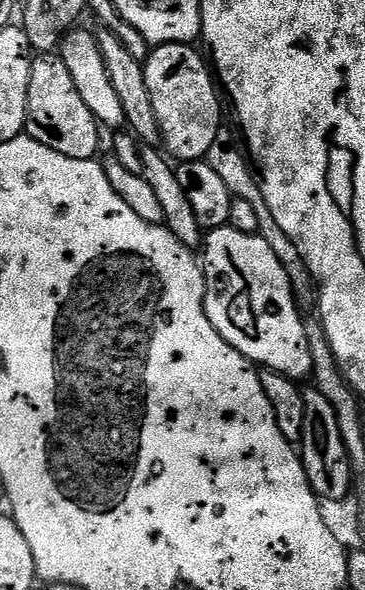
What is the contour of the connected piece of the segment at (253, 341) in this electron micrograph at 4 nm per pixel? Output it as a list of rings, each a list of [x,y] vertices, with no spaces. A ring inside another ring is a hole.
[[[228,227],[211,229],[204,234],[203,272],[205,274],[205,314],[222,339],[239,351],[254,366],[274,369],[294,379],[308,378],[313,372],[311,347],[305,334],[306,322],[296,309],[291,283],[283,266],[271,251],[270,244],[256,233],[244,233]]]

